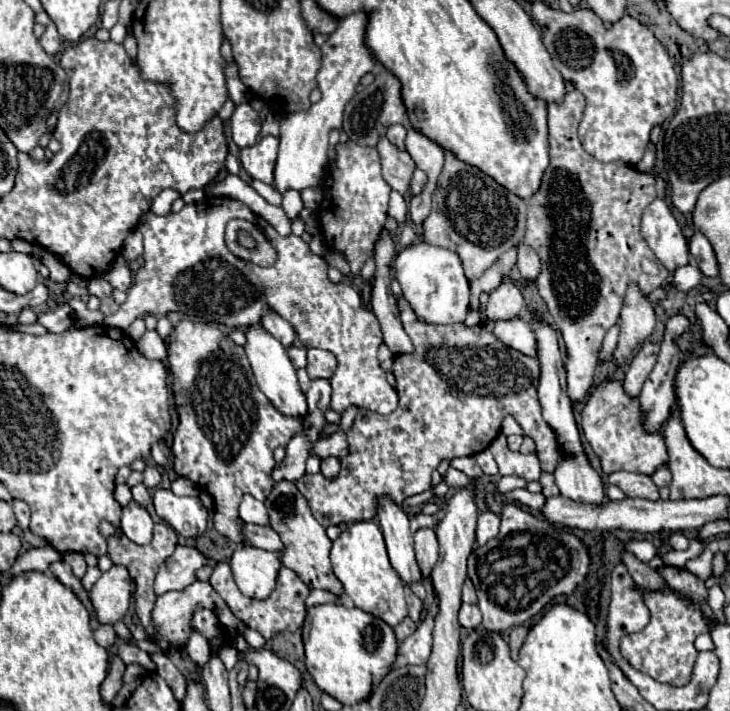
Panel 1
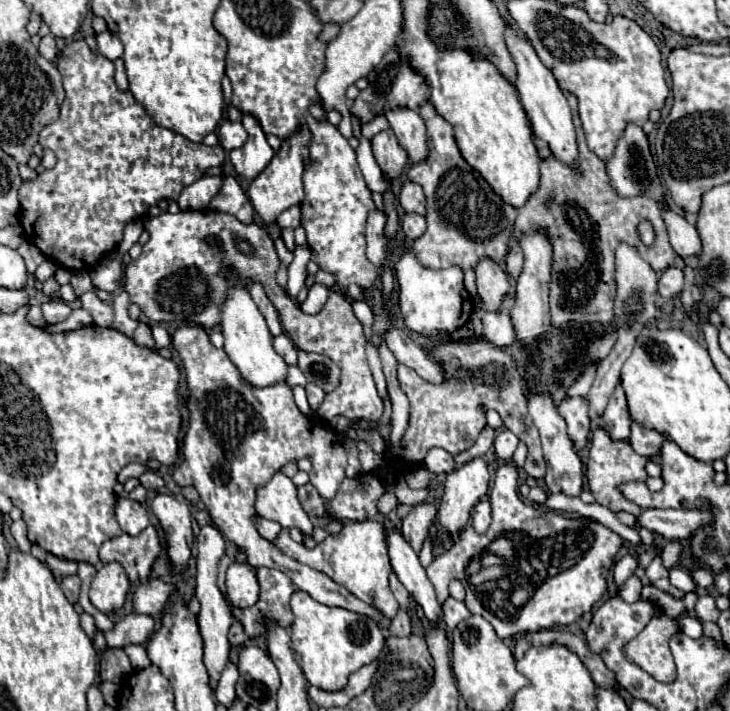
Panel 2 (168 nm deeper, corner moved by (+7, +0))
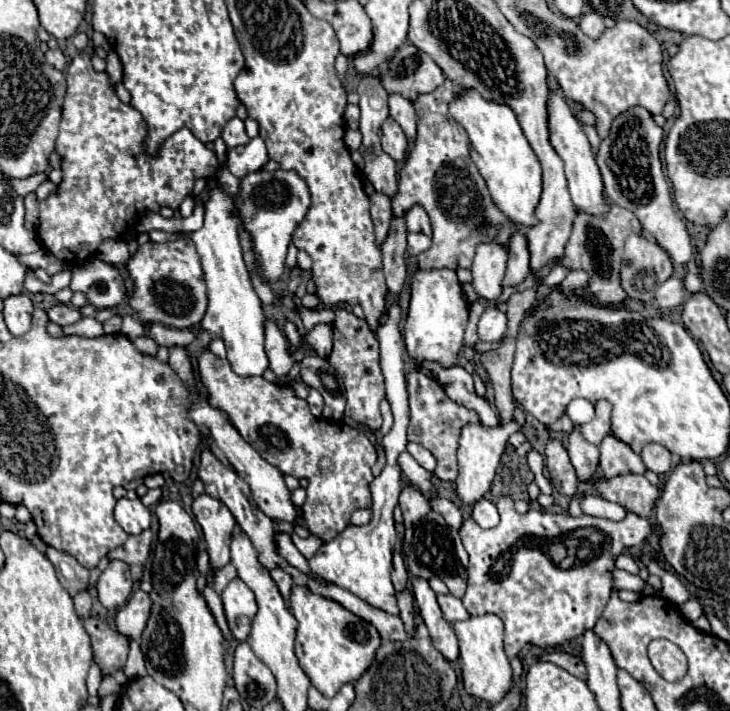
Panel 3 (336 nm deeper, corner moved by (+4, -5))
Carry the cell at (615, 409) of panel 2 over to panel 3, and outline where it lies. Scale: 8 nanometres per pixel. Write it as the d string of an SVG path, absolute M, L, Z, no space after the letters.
M608 435L600 445L600 475L604 479L612 479L628 473L644 473L646 467L638 453L630 451L626 443L618 443L612 435Z

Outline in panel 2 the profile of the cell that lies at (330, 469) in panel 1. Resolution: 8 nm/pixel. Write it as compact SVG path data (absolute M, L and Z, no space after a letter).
M201 326L177 328L173 334L173 348L179 352L183 362L189 390L189 428L181 446L183 460L173 466L175 482L179 486L193 486L199 492L211 522L229 542L245 550L247 562L253 568L277 568L313 600L325 606L341 606L357 614L367 614L375 620L381 620L381 624L387 628L389 620L383 618L373 606L355 598L349 590L335 584L327 574L283 556L269 540L261 538L253 526L257 488L269 482L273 470L279 470L291 460L311 456L309 482L323 498L335 496L339 482L345 478L347 466L345 448L335 430L325 426L321 420L317 420L317 424L309 422L309 418L303 416L295 406L293 392L285 382L263 390L251 386L239 374L237 366L227 358L225 350L211 344Z

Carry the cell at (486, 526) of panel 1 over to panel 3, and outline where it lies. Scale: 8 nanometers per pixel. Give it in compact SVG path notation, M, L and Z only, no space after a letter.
M480 499L474 503L474 511L472 511L474 521L488 529L488 527L496 527L498 525L498 509L494 503L490 503L488 499Z

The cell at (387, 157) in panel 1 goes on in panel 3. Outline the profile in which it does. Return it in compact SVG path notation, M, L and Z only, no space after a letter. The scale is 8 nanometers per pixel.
M388 117L388 119L382 123L382 149L384 149L394 161L404 159L406 149L408 149L408 139L406 139L402 127L400 127L392 117Z

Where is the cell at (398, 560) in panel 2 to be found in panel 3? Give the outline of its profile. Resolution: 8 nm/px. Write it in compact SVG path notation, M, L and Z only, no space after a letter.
M414 577L412 591L414 591L416 603L420 607L420 615L422 615L424 623L426 623L426 627L430 631L434 647L444 655L446 661L450 661L450 663L458 661L458 657L460 657L458 639L454 635L452 625L444 619L444 615L442 615L442 611L438 607L436 593L430 589L428 581L420 579L420 577Z

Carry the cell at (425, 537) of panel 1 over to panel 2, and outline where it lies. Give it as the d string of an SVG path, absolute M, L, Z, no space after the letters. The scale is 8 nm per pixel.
M417 504L413 508L413 512L403 518L403 526L401 526L401 534L405 536L405 540L411 544L411 548L419 554L423 548L423 542L429 534L429 526L435 520L435 506L433 504Z

